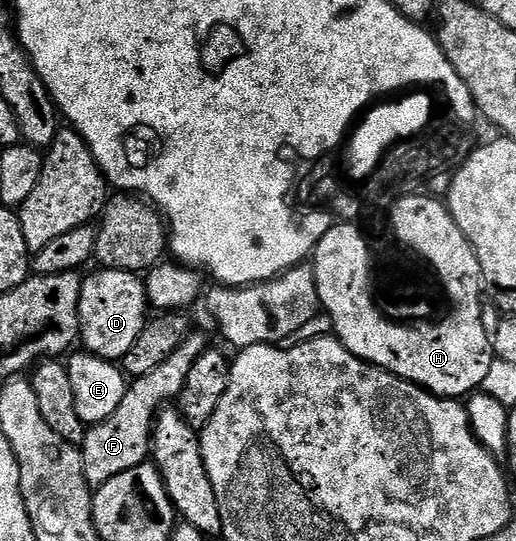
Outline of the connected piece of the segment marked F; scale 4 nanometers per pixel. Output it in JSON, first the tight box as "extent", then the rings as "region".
{"extent":[79,332,207,487],"region":[[[197,332],[190,333],[185,342],[179,344],[179,348],[175,348],[175,352],[171,352],[171,356],[167,356],[167,360],[163,360],[163,364],[159,364],[159,368],[147,372],[147,376],[132,379],[126,385],[123,401],[120,402],[119,408],[115,408],[115,412],[111,412],[111,416],[107,416],[107,420],[86,429],[85,439],[79,443],[79,449],[83,460],[85,479],[89,482],[90,487],[102,486],[107,484],[107,480],[119,476],[119,472],[127,472],[136,466],[146,465],[153,444],[153,423],[157,421],[157,416],[163,407],[172,403],[183,392],[183,384],[187,384],[187,375],[191,373],[191,364],[195,364],[195,360],[199,360],[199,356],[206,349],[207,342],[205,342],[204,336]]]}

